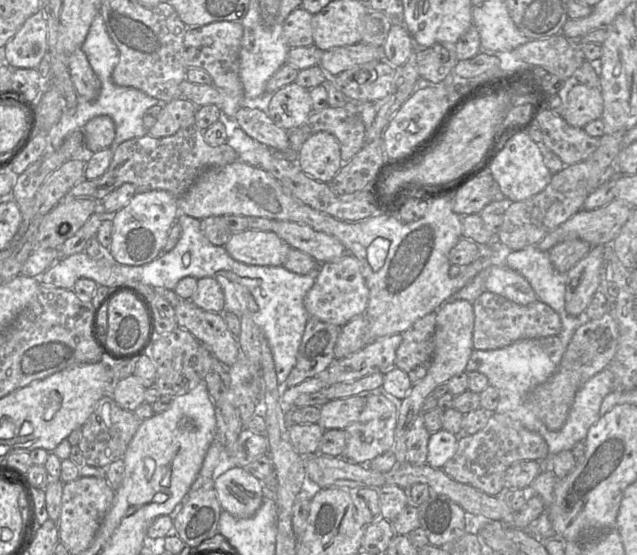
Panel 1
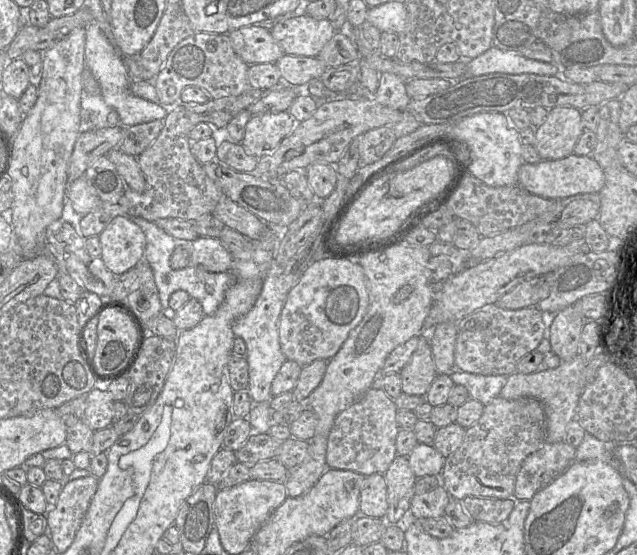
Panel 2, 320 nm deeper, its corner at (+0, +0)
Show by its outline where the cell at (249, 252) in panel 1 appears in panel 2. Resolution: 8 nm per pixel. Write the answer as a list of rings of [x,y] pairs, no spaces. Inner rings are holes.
[[[199,236],[191,242],[191,266],[199,266],[209,272],[232,272],[234,261],[219,238]]]

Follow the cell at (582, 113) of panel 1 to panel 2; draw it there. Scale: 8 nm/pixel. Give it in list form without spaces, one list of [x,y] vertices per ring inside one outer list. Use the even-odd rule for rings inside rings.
[[[560,106],[548,109],[544,123],[535,128],[534,147],[542,160],[556,160],[573,153],[584,132],[582,111]]]

